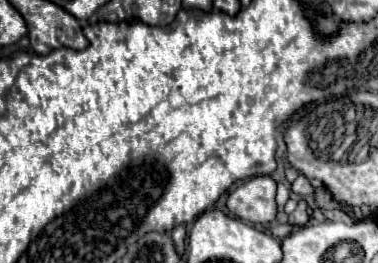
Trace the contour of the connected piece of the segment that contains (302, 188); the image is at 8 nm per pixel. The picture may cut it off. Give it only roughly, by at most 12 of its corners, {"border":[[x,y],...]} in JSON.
{"border":[[303,174],[291,184],[297,196],[311,198],[313,188]]}

